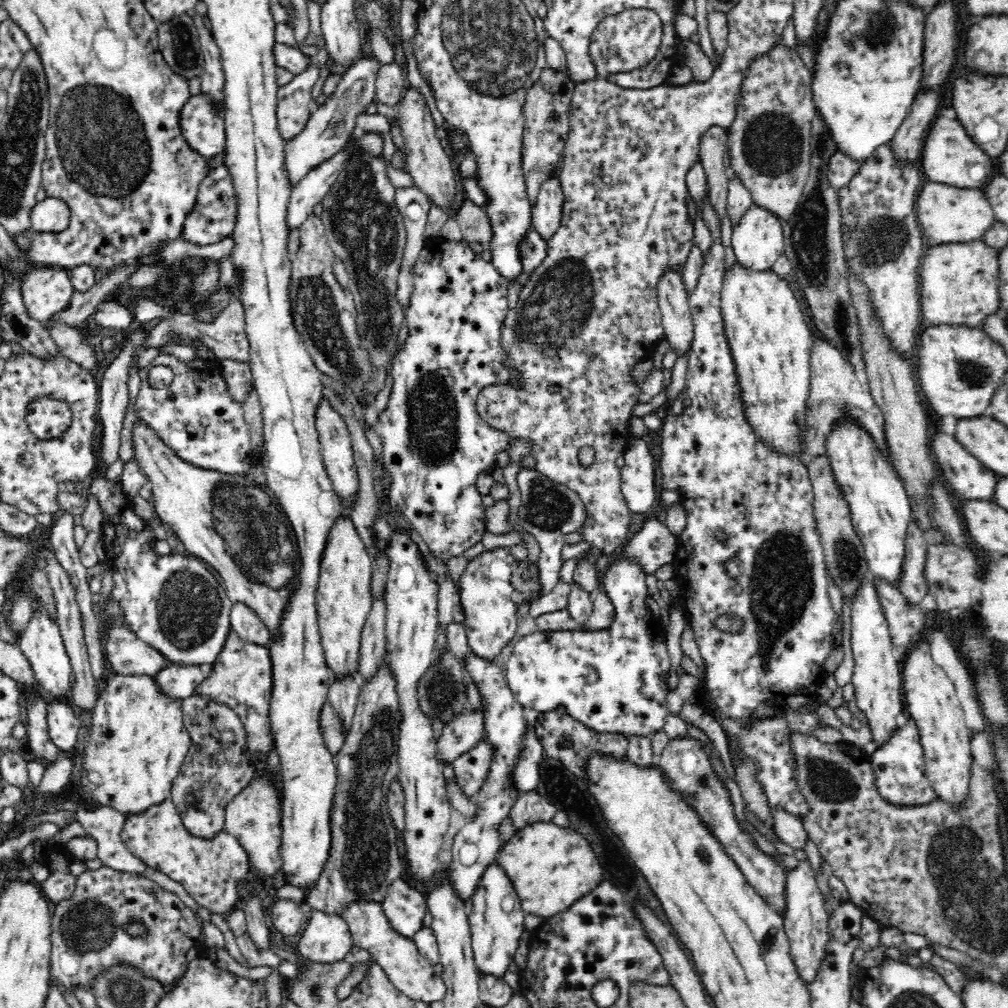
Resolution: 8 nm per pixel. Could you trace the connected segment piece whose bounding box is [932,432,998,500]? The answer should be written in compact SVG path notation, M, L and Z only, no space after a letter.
M936 434L932 450L938 470L942 470L946 482L964 498L992 500L996 488L996 474L982 466L966 448L950 434Z

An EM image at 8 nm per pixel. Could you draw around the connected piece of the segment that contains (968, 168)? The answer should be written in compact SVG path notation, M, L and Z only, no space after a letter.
M938 118L933 122L922 150L922 170L932 182L946 182L950 186L982 186L992 174L992 158L978 148L966 134L965 126L957 119Z

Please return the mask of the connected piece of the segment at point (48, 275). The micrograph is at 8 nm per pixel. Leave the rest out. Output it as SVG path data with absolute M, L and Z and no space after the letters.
M60 266L38 267L24 276L21 293L30 316L46 321L70 304L75 292L70 273Z

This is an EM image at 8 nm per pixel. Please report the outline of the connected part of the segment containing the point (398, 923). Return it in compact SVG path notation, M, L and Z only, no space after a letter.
M398 878L379 902L390 926L403 937L412 938L424 928L424 914L427 909L426 894L411 887L404 879Z

